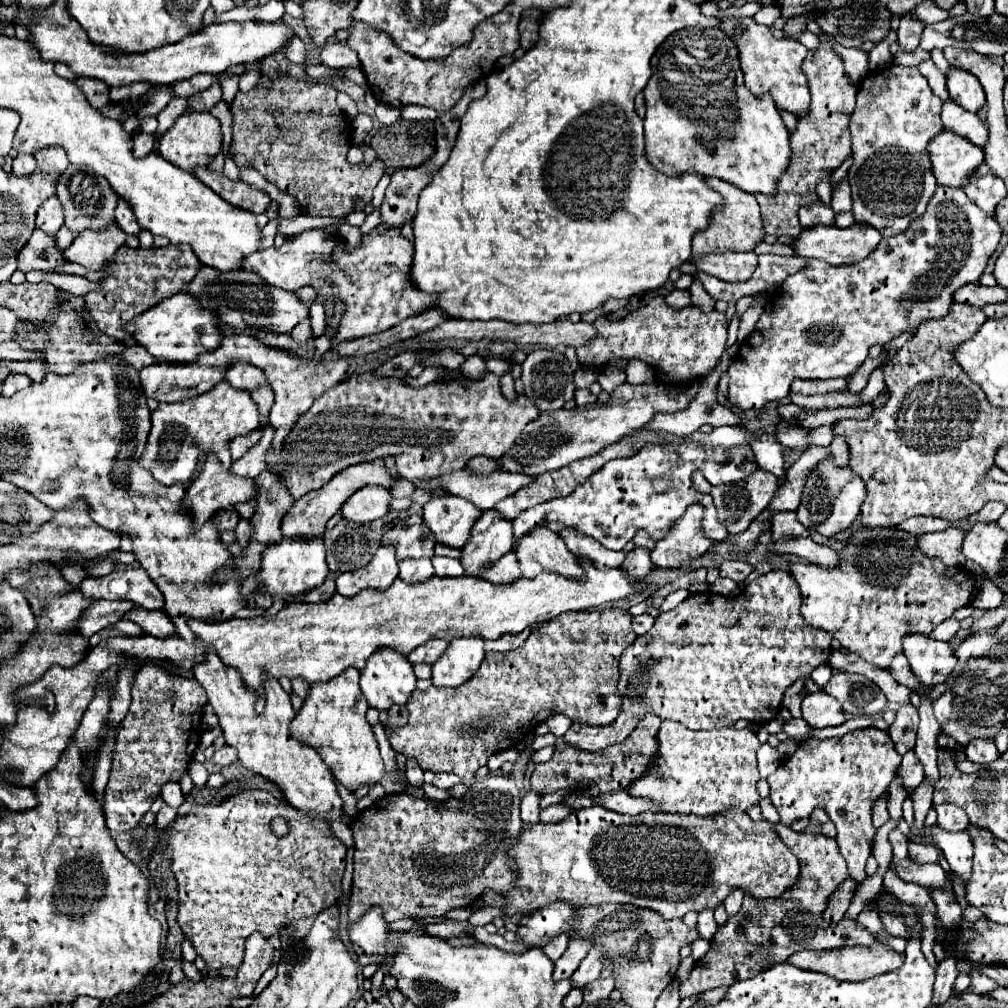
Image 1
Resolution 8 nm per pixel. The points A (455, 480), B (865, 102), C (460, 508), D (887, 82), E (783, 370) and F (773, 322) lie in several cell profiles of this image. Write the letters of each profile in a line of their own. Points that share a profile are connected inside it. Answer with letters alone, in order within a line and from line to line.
A
B D
C
E F

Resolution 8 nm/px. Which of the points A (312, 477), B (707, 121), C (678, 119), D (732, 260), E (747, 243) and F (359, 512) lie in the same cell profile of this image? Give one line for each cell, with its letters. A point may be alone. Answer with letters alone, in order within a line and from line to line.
A
B C
D
E
F

